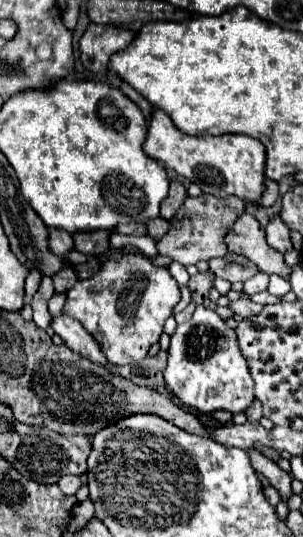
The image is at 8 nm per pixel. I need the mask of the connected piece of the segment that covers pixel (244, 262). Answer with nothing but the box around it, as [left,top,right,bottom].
[208,253,258,283]

